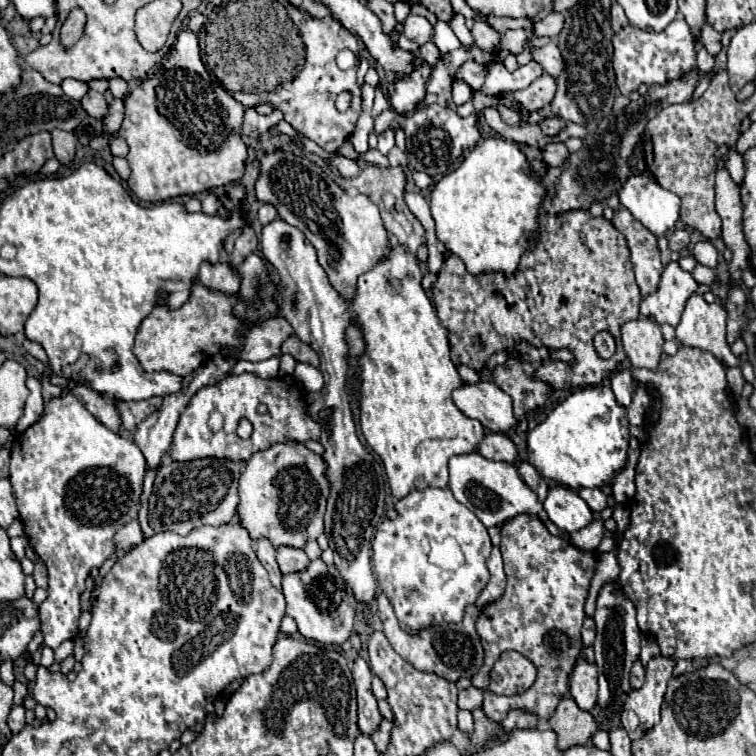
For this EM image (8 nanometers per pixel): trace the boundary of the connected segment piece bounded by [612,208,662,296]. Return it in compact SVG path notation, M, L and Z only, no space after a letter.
M626 208L614 214L612 224L616 230L624 234L628 242L640 294L648 296L650 292L654 292L654 288L658 288L660 274L662 274L662 262L660 262L660 250L656 246L656 236L650 230L646 230Z

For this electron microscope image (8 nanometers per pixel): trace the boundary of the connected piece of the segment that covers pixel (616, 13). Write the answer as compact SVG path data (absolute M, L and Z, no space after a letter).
M614 4L614 6L612 6L612 12L610 12L610 22L612 22L612 30L614 30L614 32L622 30L622 28L628 24L626 14L624 14L624 10L622 10L622 6L620 6L620 4Z

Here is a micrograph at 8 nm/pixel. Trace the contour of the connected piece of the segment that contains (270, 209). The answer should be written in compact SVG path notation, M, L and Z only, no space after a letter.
M262 204L260 210L258 210L258 218L260 218L262 224L268 224L268 222L272 222L274 218L278 218L278 212L276 212L274 204Z

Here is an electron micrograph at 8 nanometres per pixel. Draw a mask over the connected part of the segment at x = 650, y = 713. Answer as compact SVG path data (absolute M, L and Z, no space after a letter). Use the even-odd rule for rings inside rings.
M656 656L646 666L646 680L640 690L632 690L624 702L622 724L630 740L642 738L654 724L660 722L660 706L664 700L666 684L672 678L674 660L666 656ZM636 714L638 724L630 724L630 716Z

